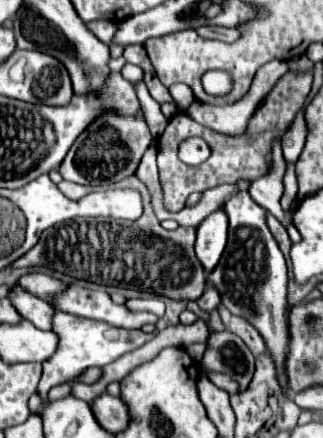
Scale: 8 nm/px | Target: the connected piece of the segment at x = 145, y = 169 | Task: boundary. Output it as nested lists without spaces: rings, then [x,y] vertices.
[[[150,146],[146,150],[136,174],[138,174],[138,178],[142,178],[142,182],[146,182],[148,190],[152,194],[152,204],[154,204],[154,212],[158,214],[158,220],[160,222],[174,220],[174,214],[164,208],[164,194],[162,194],[162,186],[158,180],[158,168],[156,168],[156,146]]]

